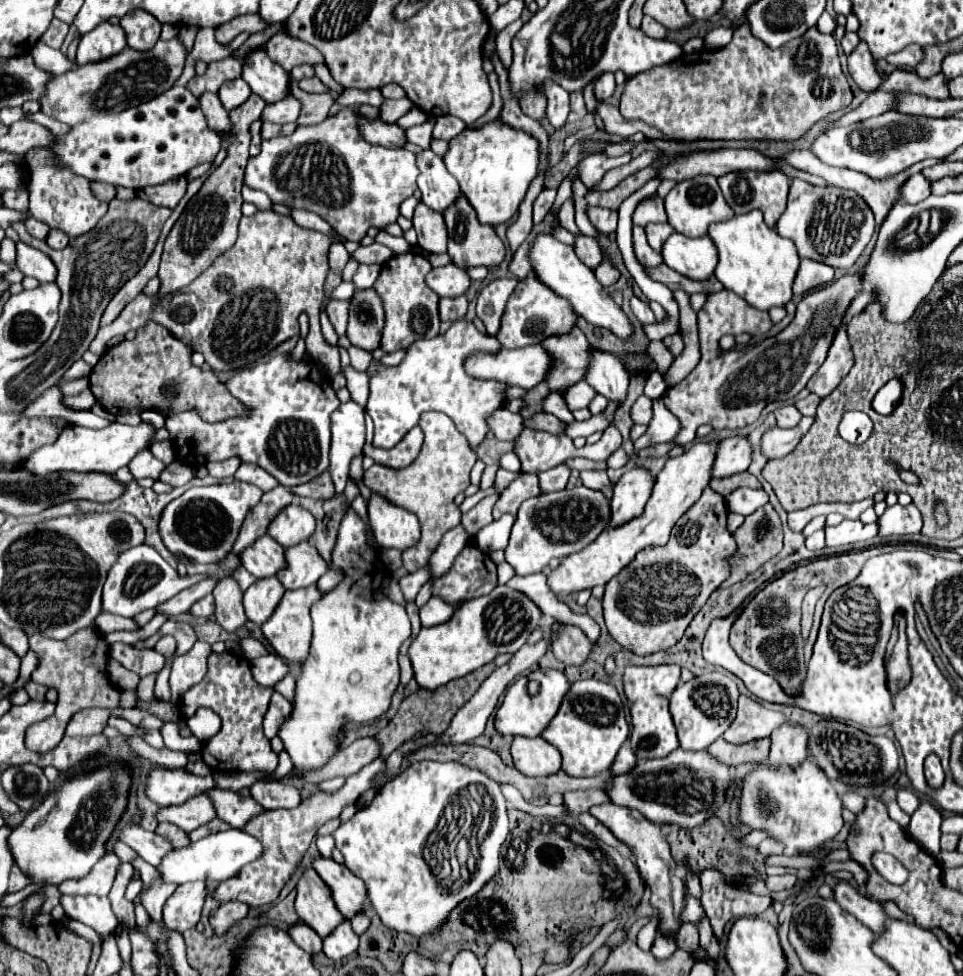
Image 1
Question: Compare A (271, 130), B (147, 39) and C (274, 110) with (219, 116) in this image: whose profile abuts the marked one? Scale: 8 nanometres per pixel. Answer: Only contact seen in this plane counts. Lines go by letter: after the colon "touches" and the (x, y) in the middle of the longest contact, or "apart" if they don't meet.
A: apart
B: apart
C: apart

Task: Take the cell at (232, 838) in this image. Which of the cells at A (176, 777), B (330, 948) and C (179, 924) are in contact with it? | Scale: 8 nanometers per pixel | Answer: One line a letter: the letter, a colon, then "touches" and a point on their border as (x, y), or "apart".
A: apart
B: apart
C: touches (191, 881)

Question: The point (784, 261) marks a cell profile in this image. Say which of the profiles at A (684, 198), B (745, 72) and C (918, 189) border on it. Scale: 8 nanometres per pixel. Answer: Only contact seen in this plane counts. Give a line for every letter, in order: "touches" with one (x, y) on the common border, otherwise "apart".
A: touches (718, 222)
B: apart
C: apart

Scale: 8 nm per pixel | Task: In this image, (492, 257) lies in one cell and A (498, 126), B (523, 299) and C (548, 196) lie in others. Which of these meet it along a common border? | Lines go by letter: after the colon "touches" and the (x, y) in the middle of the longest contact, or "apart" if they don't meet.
A: touches (475, 212)
B: apart
C: apart

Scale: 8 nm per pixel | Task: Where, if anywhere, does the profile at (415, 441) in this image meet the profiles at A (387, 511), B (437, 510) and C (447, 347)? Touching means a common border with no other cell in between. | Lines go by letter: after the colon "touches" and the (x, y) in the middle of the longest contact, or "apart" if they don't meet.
A: apart
B: touches (412, 461)
C: touches (395, 444)

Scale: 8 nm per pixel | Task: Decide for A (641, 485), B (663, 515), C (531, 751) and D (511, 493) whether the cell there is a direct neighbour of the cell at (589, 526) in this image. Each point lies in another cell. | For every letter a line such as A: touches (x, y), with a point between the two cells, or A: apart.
A: touches (610, 513)
B: touches (584, 546)
C: apart
D: touches (524, 501)

